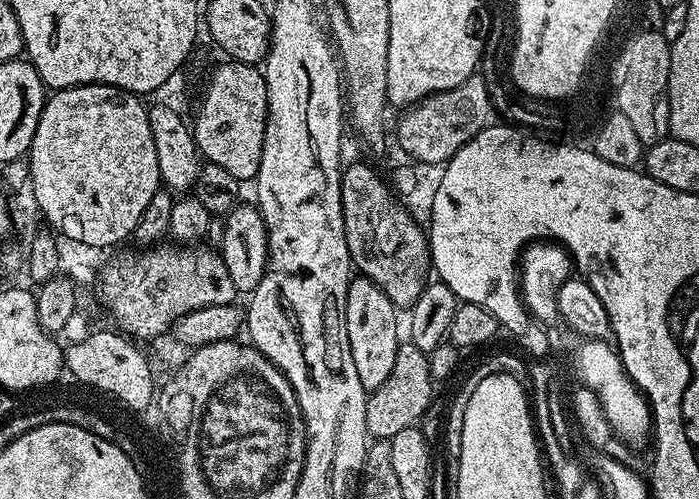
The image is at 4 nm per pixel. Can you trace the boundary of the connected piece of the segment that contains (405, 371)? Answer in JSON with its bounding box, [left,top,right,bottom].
[366,342,434,440]

